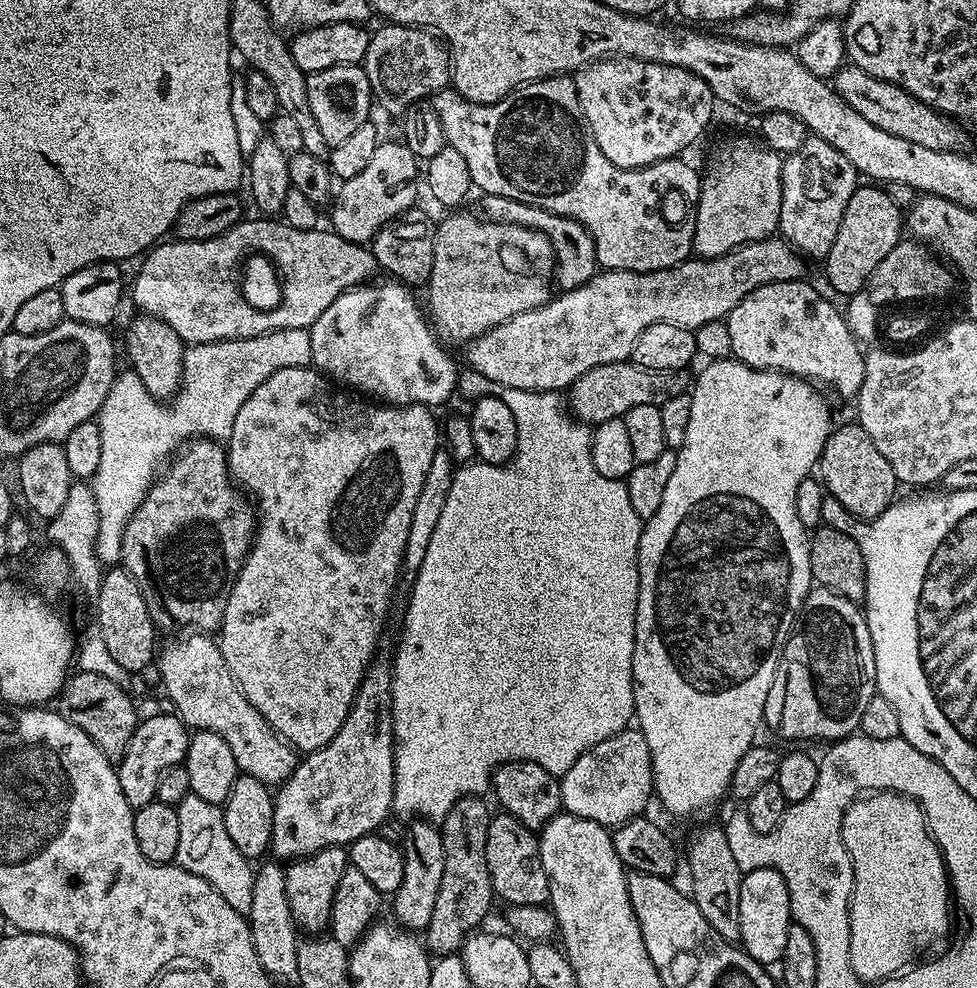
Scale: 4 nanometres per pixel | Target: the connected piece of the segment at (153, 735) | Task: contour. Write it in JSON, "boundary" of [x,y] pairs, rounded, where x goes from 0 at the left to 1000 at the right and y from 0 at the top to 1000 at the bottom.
{"boundary":[[[172,721],[151,725],[148,729],[146,726],[140,732],[137,747],[133,747],[133,755],[129,755],[129,763],[120,776],[125,804],[129,804],[129,812],[133,812],[137,820],[160,809],[162,787],[166,787],[166,783],[170,783],[170,779],[178,774],[187,773],[188,765],[192,761],[194,738],[183,725]]]}

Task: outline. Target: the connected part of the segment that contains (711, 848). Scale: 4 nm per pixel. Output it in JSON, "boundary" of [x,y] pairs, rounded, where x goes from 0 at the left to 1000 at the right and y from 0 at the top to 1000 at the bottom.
{"boundary":[[[740,837],[716,838],[708,846],[704,854],[704,887],[708,890],[706,906],[719,921],[719,929],[731,937],[731,941],[739,949],[750,953],[757,950],[755,937],[755,905],[757,904],[758,883],[755,872],[751,872],[751,864],[743,853]]]}

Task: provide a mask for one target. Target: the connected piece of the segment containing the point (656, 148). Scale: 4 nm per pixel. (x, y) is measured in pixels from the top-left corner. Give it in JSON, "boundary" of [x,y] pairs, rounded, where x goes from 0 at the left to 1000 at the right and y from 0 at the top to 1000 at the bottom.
{"boundary":[[[611,61],[601,69],[595,69],[588,80],[592,103],[602,118],[602,128],[616,156],[620,156],[620,160],[624,160],[624,164],[634,170],[659,170],[675,162],[686,162],[700,156],[728,123],[729,107],[733,105],[727,87],[723,87],[716,77],[699,71],[669,71],[664,61]]]}

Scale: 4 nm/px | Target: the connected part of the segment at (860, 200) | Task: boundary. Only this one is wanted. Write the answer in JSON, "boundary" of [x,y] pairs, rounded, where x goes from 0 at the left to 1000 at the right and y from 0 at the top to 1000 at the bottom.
{"boundary":[[[877,188],[874,196],[870,196],[870,204],[866,204],[866,217],[862,217],[862,229],[858,229],[858,241],[854,241],[854,249],[850,249],[843,267],[843,279],[847,287],[861,302],[878,298],[882,289],[895,277],[899,265],[915,253],[923,242],[927,231],[927,223],[923,213],[911,200],[904,189]]]}

